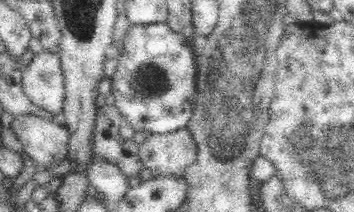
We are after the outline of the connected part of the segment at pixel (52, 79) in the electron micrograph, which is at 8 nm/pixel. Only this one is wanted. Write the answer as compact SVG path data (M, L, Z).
M44 49L20 69L22 90L28 99L52 112L63 112L65 84L58 52Z

